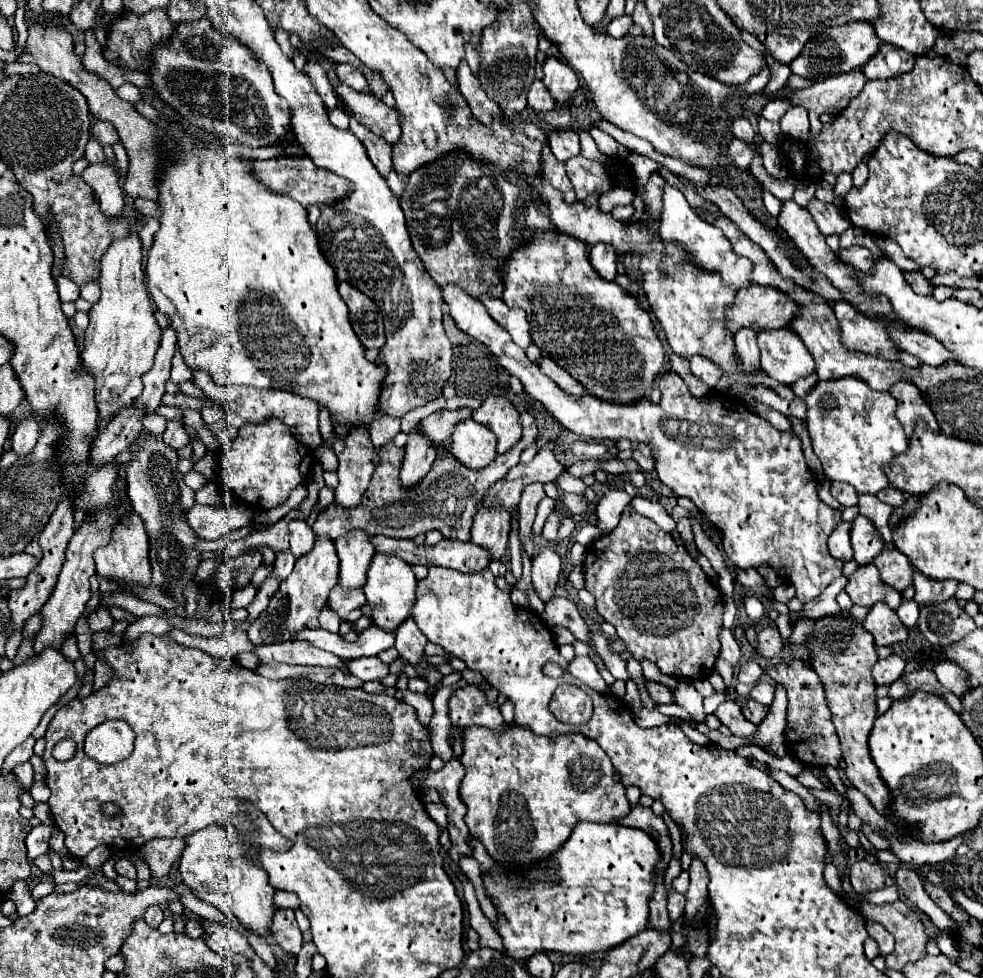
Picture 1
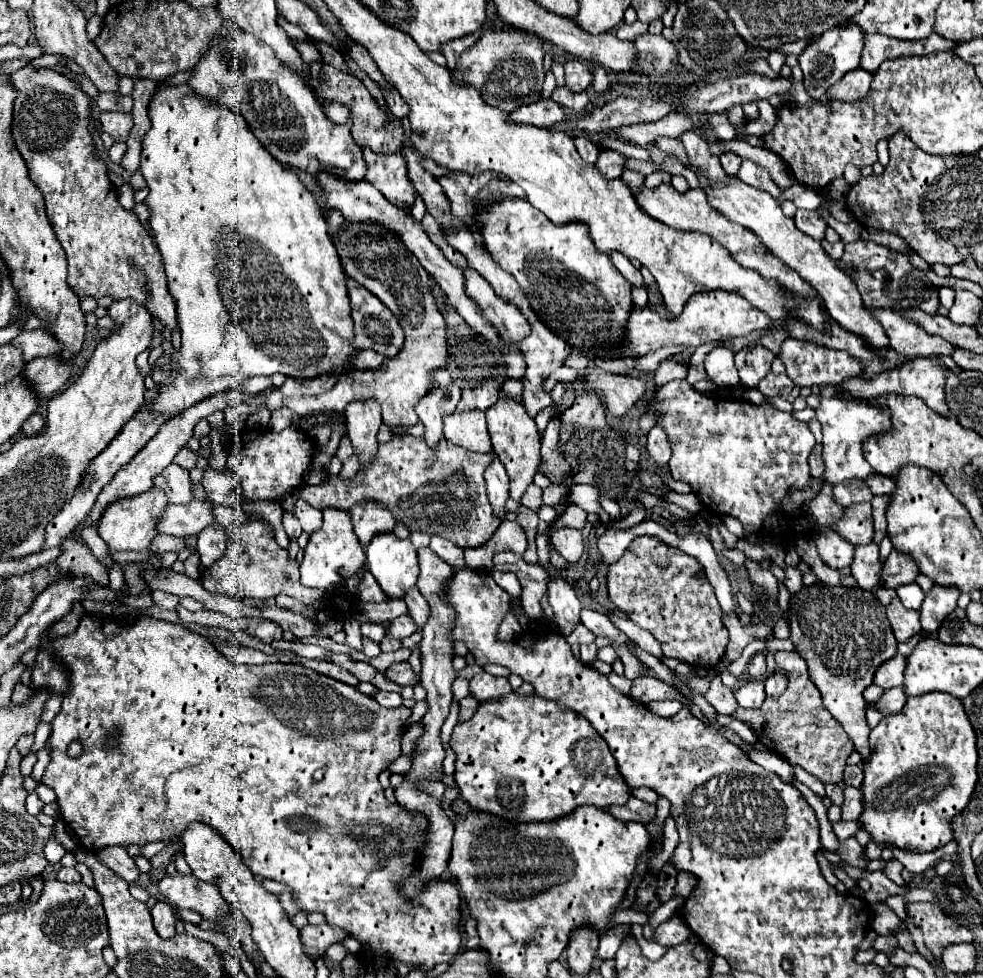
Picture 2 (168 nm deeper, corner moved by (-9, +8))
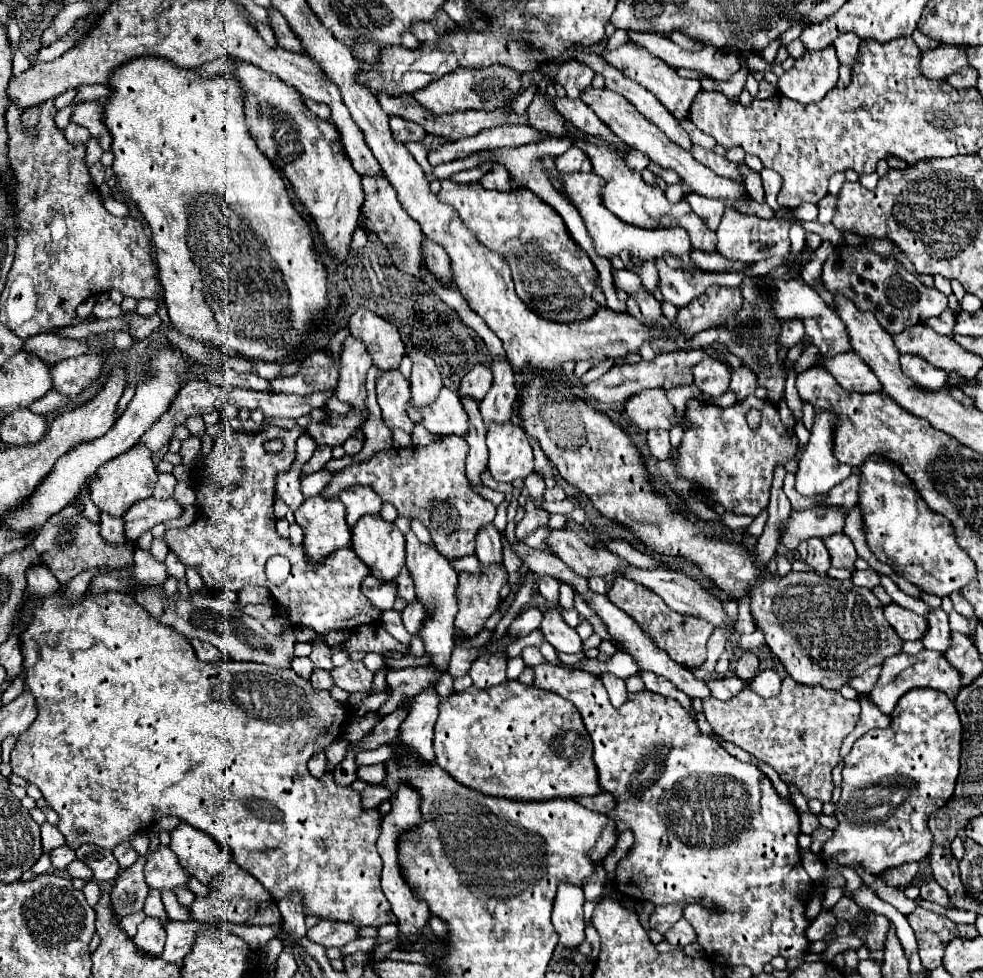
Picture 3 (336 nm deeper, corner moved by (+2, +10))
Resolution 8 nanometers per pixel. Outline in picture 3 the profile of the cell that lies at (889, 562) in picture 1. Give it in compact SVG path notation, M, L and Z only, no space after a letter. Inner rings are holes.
M866 569L866 571L854 571L852 573L852 583L858 587L868 587L874 589L876 585L880 585L880 577L874 569Z

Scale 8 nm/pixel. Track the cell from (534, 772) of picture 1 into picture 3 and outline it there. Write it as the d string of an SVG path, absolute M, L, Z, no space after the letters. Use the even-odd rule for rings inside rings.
M508 679L488 689L478 689L472 685L462 693L454 691L450 697L440 701L438 711L438 723L434 727L436 761L462 785L486 795L522 801L546 801L554 797L600 793L596 781L598 771L592 761L592 739L574 703L564 697L534 685L524 685L518 679Z

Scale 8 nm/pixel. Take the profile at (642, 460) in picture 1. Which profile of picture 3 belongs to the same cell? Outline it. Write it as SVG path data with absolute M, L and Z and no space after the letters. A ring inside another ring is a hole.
M652 429L652 431L648 431L646 441L648 441L648 447L650 447L650 451L652 451L654 457L658 457L660 461L670 459L672 445L670 445L668 431L664 431L664 429Z

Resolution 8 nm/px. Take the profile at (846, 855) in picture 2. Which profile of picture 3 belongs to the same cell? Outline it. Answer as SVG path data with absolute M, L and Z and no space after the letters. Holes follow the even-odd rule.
M818 827L810 837L812 837L812 845L810 845L810 851L814 853L814 855L820 855L820 849L822 849L822 843L826 843L826 839L830 839L830 835L832 835L832 831L830 829L826 829L826 827Z

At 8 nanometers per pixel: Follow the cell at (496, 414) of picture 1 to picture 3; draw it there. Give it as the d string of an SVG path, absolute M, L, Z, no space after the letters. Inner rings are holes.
M514 425L488 427L488 471L496 481L512 483L514 479L526 479L534 469L534 453L524 431Z

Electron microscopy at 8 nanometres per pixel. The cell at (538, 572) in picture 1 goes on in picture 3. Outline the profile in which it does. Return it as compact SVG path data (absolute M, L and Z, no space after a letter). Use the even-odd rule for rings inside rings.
M554 607L550 611L544 613L544 619L542 619L542 633L544 633L544 639L558 651L558 653L578 653L582 651L582 639L580 635L568 627L562 619L562 615L558 615L560 607Z

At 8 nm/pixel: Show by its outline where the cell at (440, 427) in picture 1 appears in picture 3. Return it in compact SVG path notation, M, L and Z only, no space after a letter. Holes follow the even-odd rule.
M474 365L474 369L462 377L460 393L470 395L470 397L482 401L484 395L486 395L486 391L492 385L492 379L494 377L492 377L490 365Z

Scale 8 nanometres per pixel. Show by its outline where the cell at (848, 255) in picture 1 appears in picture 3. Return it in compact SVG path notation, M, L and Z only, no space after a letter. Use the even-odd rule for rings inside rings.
M836 247L834 253L824 263L822 271L824 287L850 299L860 311L870 311L880 321L880 327L890 335L898 335L904 329L926 321L928 317L938 317L948 309L948 297L934 287L926 287L920 279L904 269L896 259L884 259L872 251Z

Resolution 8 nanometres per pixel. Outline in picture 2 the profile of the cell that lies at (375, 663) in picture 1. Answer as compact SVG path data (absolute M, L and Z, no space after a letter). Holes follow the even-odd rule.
M403 661L403 663L391 663L391 665L387 667L385 675L387 675L391 681L399 683L399 685L415 685L415 683L419 681L407 661Z

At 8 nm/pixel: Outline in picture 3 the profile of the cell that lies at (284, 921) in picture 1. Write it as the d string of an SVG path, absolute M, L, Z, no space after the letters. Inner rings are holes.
M324 919L316 927L308 929L308 935L314 943L320 943L324 947L344 947L346 943L360 937L360 929L354 923L338 923Z

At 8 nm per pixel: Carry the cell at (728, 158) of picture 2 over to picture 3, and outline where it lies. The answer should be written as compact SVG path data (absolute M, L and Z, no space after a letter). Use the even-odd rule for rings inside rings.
M692 145L690 153L692 153L692 157L694 157L694 159L698 159L698 163L706 165L706 167L708 167L708 169L712 169L714 173L724 175L724 177L730 177L730 179L734 179L734 181L738 181L738 183L742 183L742 181L744 181L744 177L742 177L742 173L740 173L738 165L736 165L736 163L726 161L724 157L716 155L714 151L708 151L708 149L704 149L704 147Z

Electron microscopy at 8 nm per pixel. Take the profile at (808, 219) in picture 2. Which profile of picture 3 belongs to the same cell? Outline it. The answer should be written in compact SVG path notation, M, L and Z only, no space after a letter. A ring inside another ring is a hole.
M726 207L724 217L720 221L720 227L716 231L718 235L718 247L716 251L728 259L730 263L734 261L742 261L744 265L754 265L760 259L768 259L772 255L784 257L790 251L790 239L788 239L788 229L790 223L782 221L782 219L760 219L760 217L748 217L748 215L740 215L734 207Z

